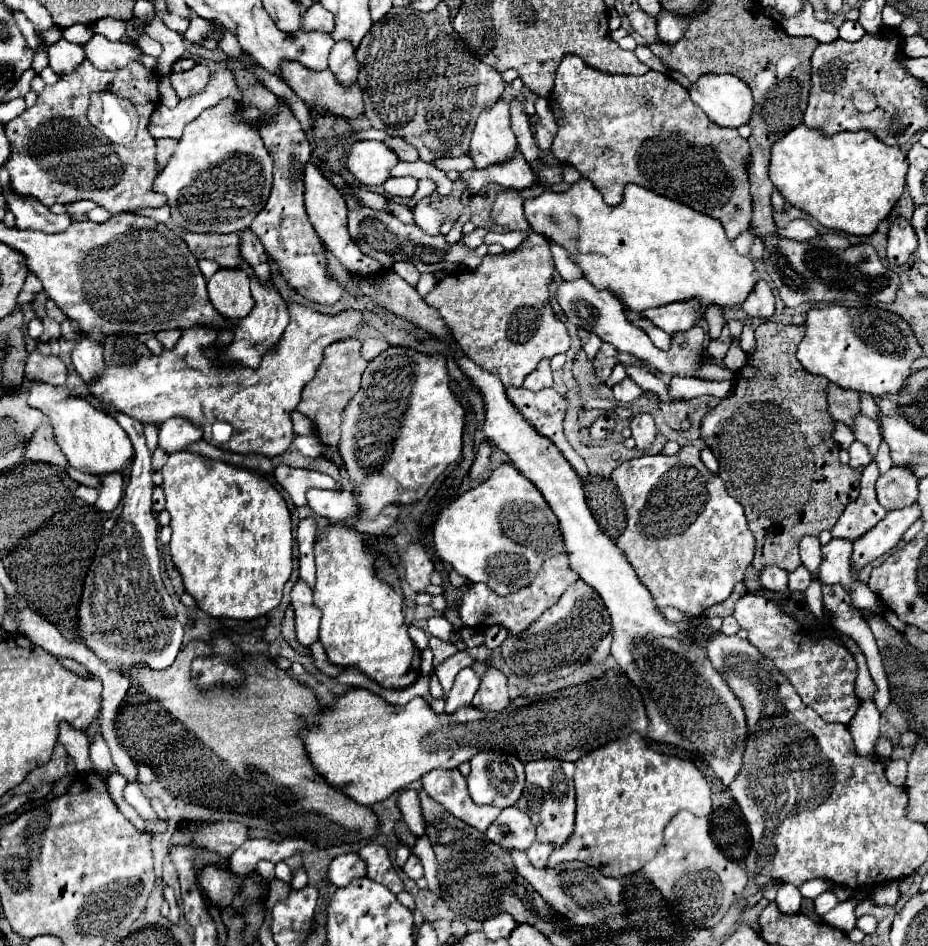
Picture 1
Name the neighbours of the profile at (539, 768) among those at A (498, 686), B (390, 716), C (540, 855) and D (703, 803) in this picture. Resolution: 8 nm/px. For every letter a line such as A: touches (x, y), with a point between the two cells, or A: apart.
A: apart
B: touches (550, 758)
C: touches (545, 842)
D: touches (574, 807)

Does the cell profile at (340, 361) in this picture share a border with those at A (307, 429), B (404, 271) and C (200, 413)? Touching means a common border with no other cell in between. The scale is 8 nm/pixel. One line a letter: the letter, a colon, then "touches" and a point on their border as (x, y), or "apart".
A: touches (309, 419)
B: apart
C: touches (319, 366)

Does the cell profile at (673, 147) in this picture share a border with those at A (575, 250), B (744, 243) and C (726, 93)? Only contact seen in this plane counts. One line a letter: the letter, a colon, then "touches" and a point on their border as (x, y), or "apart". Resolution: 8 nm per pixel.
A: touches (661, 195)
B: touches (741, 233)
C: touches (699, 107)

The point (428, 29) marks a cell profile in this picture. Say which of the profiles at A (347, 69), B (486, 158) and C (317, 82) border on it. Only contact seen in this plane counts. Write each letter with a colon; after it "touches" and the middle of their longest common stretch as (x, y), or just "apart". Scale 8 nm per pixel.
A: touches (358, 65)
B: touches (470, 137)
C: touches (362, 98)

